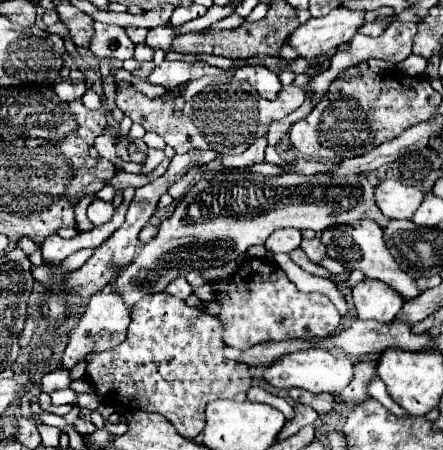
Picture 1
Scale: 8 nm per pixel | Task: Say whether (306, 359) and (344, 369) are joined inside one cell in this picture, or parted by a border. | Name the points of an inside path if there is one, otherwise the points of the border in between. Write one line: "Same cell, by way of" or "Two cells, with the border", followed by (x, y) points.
Same cell, by way of (324, 371)

